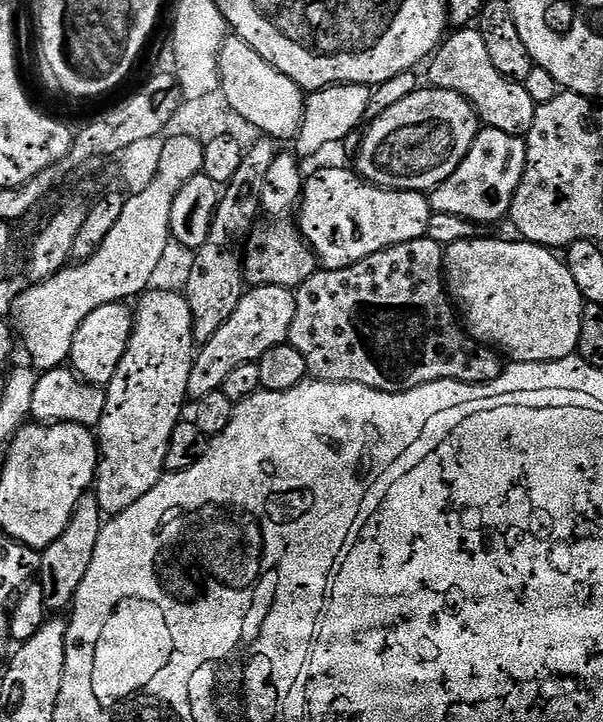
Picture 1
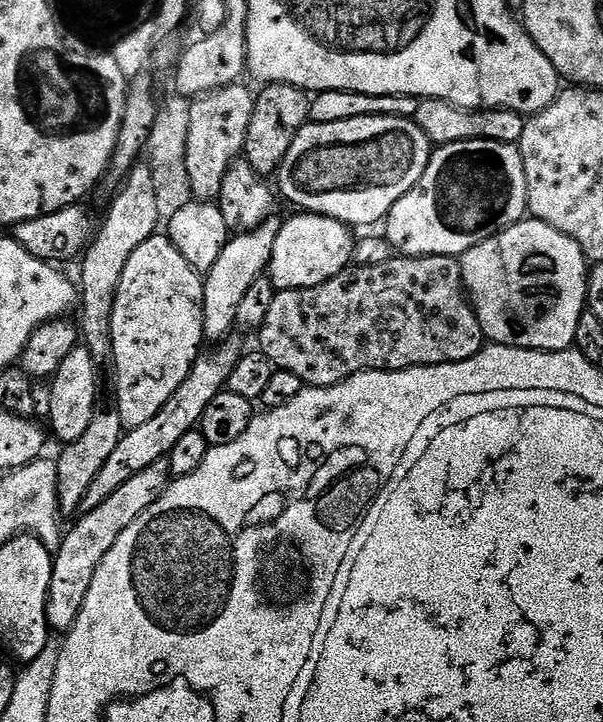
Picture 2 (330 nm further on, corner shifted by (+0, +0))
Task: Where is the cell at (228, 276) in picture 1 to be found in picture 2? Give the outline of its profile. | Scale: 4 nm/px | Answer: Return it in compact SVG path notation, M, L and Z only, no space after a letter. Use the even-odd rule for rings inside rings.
M269 84L259 90L260 96L258 92L255 97L254 114L246 130L242 156L250 162L250 166L254 166L258 175L272 178L279 173L282 158L286 158L286 150L290 150L290 142L294 142L298 130L309 123L310 96L304 89L289 84Z

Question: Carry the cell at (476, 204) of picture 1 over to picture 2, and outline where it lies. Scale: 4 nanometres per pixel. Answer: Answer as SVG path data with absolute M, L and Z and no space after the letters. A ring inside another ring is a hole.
M467 140L466 142L441 144L435 149L435 151L433 151L430 162L426 166L426 170L422 174L422 178L419 182L413 186L405 196L398 198L398 202L388 212L386 217L386 225L388 224L386 239L388 243L392 245L393 249L395 249L395 251L401 256L454 256L459 258L463 256L466 250L478 246L478 242L482 242L486 238L490 238L494 234L498 234L510 226L514 226L517 222L525 219L528 215L526 170L522 166L522 154L517 145L503 144L502 142L494 142L493 140Z

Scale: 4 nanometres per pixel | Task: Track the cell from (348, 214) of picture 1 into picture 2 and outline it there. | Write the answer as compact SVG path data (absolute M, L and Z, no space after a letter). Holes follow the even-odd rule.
M315 212L292 215L296 216L281 223L280 233L272 247L270 279L277 292L318 286L342 274L353 263L356 250L354 232L349 225L334 218L317 216Z

